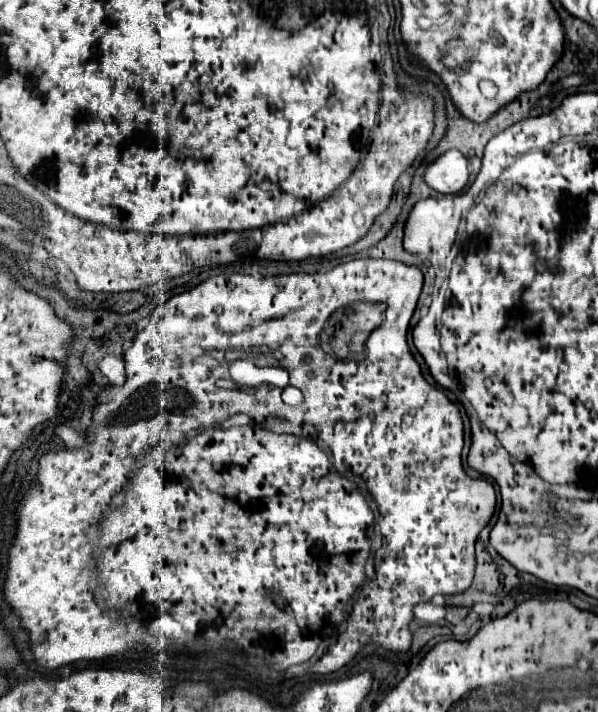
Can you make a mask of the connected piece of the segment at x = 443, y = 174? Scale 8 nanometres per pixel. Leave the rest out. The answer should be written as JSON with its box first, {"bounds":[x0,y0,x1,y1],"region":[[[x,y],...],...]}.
{"bounds":[424,151,468,193],"region":[[[446,151],[426,165],[424,181],[438,193],[458,193],[468,181],[468,161],[458,151]]]}

